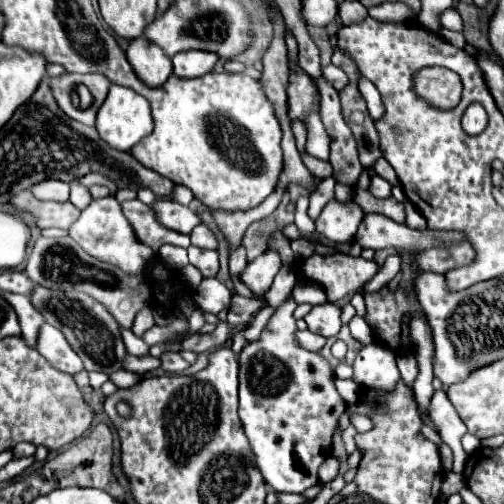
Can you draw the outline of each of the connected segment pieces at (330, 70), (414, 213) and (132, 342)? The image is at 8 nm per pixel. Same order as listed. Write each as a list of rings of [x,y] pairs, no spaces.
[[[328,65],[328,67],[324,67],[324,77],[340,91],[340,89],[344,89],[346,85],[348,85],[348,75],[342,71],[342,69],[338,69],[336,65]]]
[[[406,199],[404,201],[404,213],[406,213],[406,221],[404,225],[408,225],[410,229],[426,229],[426,221],[424,217],[418,213],[418,209]]]
[[[122,329],[122,341],[124,341],[128,353],[132,353],[132,355],[148,355],[150,347],[138,335],[134,335],[130,329]]]

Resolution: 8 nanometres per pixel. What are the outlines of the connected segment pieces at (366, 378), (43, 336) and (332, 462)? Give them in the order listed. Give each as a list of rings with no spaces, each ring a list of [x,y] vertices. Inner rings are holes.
[[[380,343],[366,345],[354,361],[354,381],[360,387],[378,389],[382,393],[392,393],[400,379],[396,367],[396,353]]]
[[[46,323],[40,327],[40,337],[36,339],[36,351],[64,373],[74,375],[84,369],[80,357],[72,351],[64,335],[56,327],[50,327]]]
[[[332,455],[332,457],[328,457],[328,459],[324,461],[324,465],[320,465],[318,479],[320,479],[320,481],[324,481],[324,483],[332,481],[332,479],[338,475],[338,467],[340,467],[340,463],[336,461],[336,457],[334,457],[334,455]]]

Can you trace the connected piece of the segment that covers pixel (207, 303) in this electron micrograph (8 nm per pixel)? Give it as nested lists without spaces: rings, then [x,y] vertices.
[[[204,279],[194,293],[194,301],[206,313],[220,313],[230,305],[232,293],[218,279]]]

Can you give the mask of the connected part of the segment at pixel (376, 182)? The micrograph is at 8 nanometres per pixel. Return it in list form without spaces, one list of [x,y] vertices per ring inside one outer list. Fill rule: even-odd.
[[[374,175],[372,181],[370,181],[370,193],[376,195],[376,197],[390,197],[392,185],[386,179],[382,179],[380,175]]]

